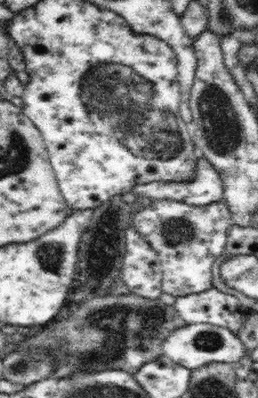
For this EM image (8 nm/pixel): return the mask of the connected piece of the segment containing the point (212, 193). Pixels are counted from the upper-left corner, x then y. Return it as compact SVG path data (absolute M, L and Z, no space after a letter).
M202 156L197 161L196 175L191 182L153 181L135 185L133 193L151 197L151 200L172 199L189 205L209 205L220 201L223 199L224 188L219 170Z

